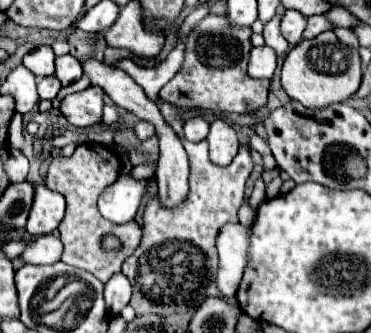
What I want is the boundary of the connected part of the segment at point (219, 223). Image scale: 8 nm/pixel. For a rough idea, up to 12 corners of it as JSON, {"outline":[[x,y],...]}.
{"outline":[[204,143],[190,195],[150,201],[124,261],[136,315],[196,311],[216,287],[216,237],[238,223],[250,149],[226,167]]}

